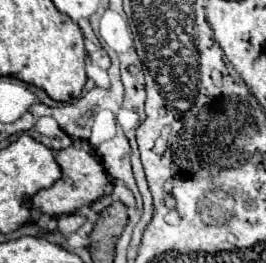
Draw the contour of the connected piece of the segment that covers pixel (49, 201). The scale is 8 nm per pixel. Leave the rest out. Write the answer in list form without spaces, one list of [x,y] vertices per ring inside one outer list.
[[[71,144],[69,148],[63,148],[55,154],[63,176],[51,186],[41,190],[39,194],[35,194],[33,198],[33,208],[41,208],[45,214],[49,216],[59,216],[59,214],[73,214],[77,208],[85,206],[85,204],[93,204],[95,200],[99,200],[105,194],[105,186],[109,184],[109,176],[101,164],[101,160],[87,150],[87,146],[83,144]]]

